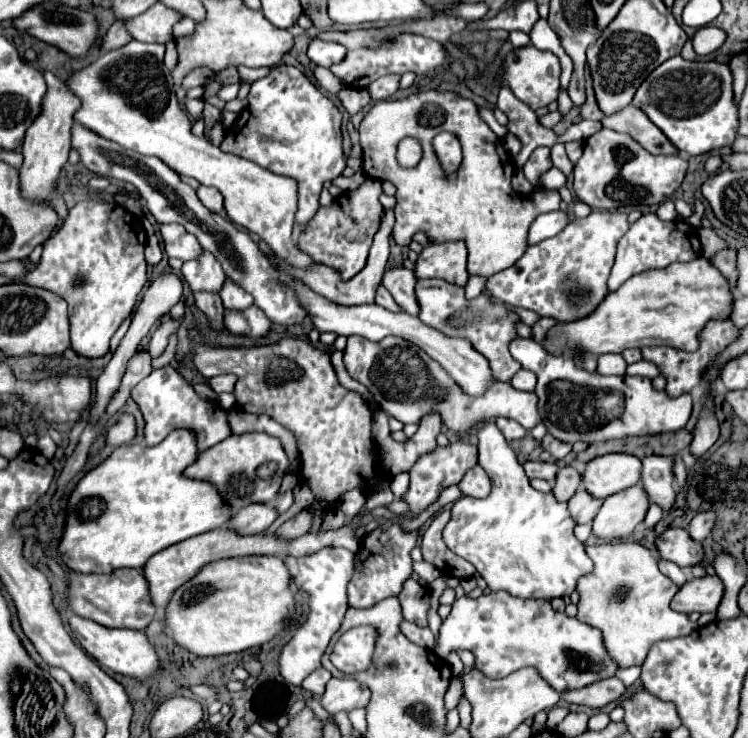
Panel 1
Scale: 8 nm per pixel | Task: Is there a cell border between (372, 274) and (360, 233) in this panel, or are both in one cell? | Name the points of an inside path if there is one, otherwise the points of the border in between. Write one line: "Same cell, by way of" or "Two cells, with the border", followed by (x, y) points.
Two cells, with the border (346, 281), (357, 276), (358, 272), (361, 272), (362, 268), (366, 267), (374, 236), (380, 229), (382, 216)

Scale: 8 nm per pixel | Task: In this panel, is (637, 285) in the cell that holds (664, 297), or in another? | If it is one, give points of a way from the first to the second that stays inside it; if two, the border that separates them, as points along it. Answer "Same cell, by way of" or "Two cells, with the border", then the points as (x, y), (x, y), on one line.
Same cell, by way of (650, 297)

